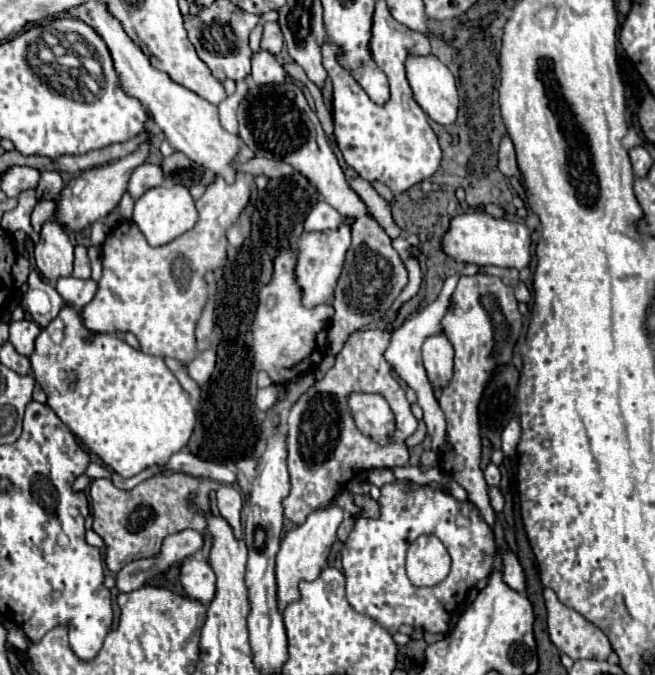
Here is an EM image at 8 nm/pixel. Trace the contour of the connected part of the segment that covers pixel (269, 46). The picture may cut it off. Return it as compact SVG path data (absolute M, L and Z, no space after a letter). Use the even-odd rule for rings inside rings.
M265 23L263 25L263 37L261 37L261 49L269 51L273 55L279 55L283 47L283 35L277 23Z

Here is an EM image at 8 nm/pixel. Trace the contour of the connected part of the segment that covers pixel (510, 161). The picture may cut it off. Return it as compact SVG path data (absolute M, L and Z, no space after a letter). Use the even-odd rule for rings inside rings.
M503 135L501 143L499 143L499 171L505 177L519 177L519 169L517 169L517 161L515 161L515 149L513 149L513 143L507 135Z

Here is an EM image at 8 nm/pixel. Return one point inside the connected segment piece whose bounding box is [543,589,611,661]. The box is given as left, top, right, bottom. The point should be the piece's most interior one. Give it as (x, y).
(571, 632)

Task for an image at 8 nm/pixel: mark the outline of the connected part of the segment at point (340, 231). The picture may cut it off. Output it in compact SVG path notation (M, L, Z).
M341 223L337 229L327 229L321 233L303 233L301 239L297 241L297 281L299 287L303 289L303 305L311 307L323 301L333 301L333 287L335 281L339 279L345 253L351 245L351 233L345 223Z

